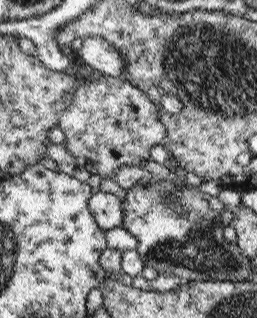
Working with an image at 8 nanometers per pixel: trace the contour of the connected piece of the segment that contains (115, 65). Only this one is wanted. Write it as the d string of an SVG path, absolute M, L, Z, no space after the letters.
M86 36L81 39L80 50L76 56L80 57L86 65L96 69L102 75L123 79L125 63L122 56L106 43L100 36Z

